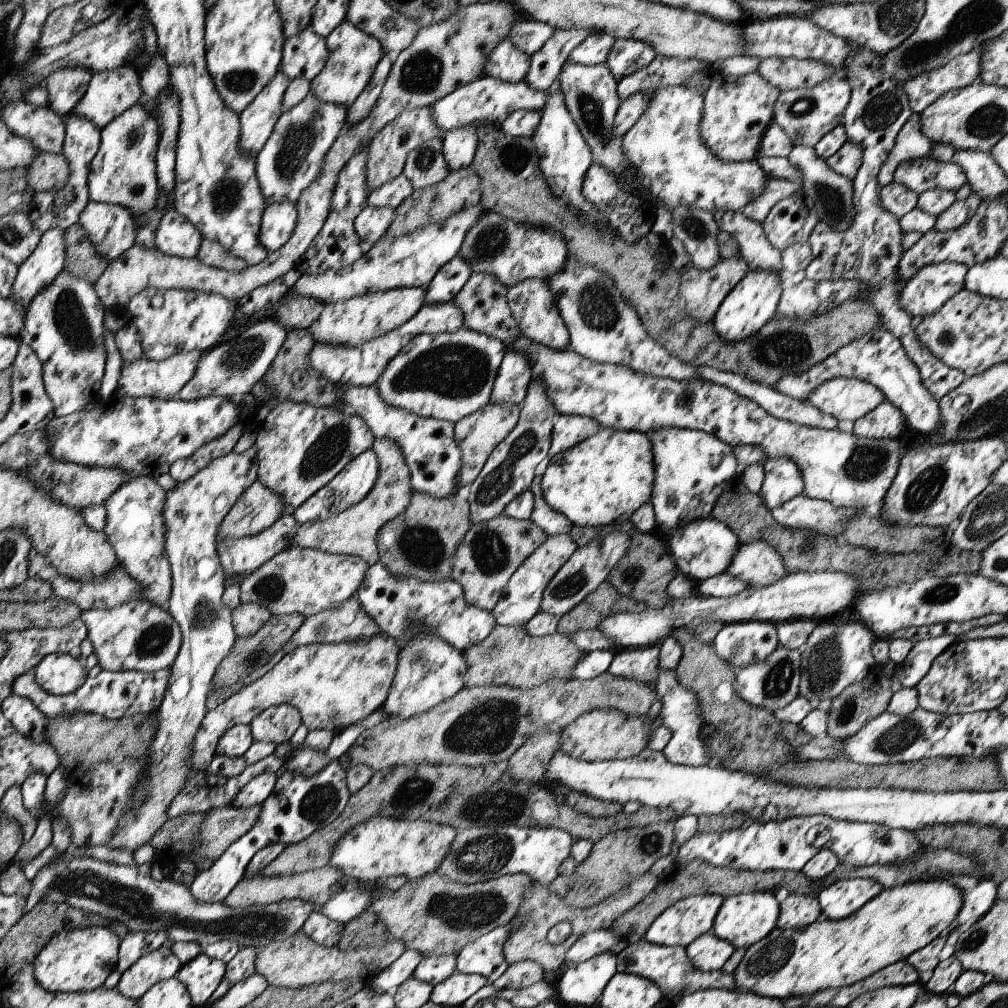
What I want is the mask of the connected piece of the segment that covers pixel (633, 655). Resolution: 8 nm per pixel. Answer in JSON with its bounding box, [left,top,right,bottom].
[607,643,661,687]

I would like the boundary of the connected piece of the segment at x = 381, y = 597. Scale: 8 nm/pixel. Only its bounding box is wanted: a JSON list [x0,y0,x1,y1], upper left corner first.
[358,560,497,652]

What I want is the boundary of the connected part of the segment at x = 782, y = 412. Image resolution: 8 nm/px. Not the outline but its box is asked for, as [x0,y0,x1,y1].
[696,366,837,429]

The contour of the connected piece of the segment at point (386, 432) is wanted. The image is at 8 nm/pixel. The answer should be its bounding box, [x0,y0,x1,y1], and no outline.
[339,385,461,498]

